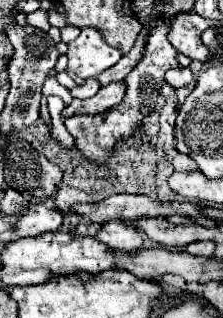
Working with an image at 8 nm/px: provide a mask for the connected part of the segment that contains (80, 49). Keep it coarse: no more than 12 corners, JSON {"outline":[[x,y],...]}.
{"outline":[[93,27],[69,43],[67,67],[97,77],[123,53]]}

